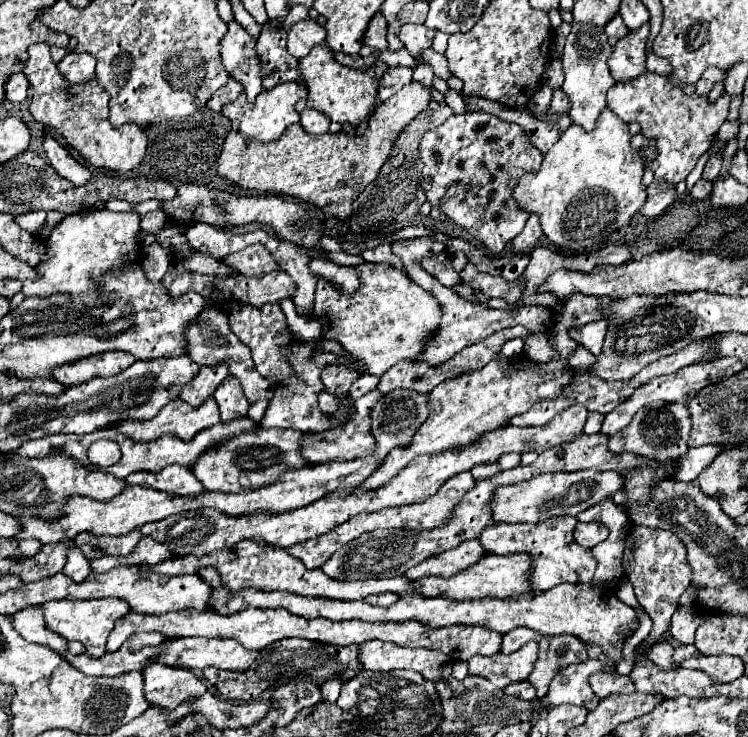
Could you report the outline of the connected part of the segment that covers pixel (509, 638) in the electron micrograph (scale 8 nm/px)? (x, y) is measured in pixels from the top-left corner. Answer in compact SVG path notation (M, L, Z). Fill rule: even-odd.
M518 627L518 629L512 629L510 633L504 635L504 641L502 641L502 653L512 653L512 651L518 651L522 645L530 643L530 641L540 641L542 639L542 633L534 633L534 629L526 629L526 627Z

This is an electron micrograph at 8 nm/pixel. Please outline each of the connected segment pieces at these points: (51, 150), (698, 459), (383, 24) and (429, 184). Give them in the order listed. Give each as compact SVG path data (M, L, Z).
M46 137L44 139L44 151L46 151L46 157L48 157L48 163L54 167L54 171L68 179L70 183L74 183L74 187L82 187L90 181L92 173L88 171L88 167L80 165L54 137Z
M702 445L702 447L688 449L688 453L680 457L678 461L680 469L676 471L674 477L678 481L694 481L716 459L716 455L724 451L726 451L726 445Z
M376 13L366 29L366 35L364 35L364 43L382 51L388 47L388 41L386 41L386 29L388 29L388 21L382 13Z
M478 111L478 113L462 113L462 115L452 115L452 117L448 117L446 123L442 123L440 127L428 131L428 133L422 137L418 151L420 151L420 161L424 163L424 169L422 169L422 187L424 187L424 191L426 191L428 203L430 203L434 209L442 211L442 213L444 213L448 219L452 219L456 225L464 227L464 229L468 231L468 235L472 235L478 243L482 243L492 255L500 255L500 253L512 243L512 239L524 229L524 223L526 223L526 219L528 219L528 213L520 211L518 205L516 205L516 201L512 199L512 189L516 187L518 179L520 179L524 173L528 173L528 171L538 171L538 169L540 169L540 163L542 163L542 153L528 141L528 135L520 129L520 125L502 121L502 119L498 119L496 115L488 115L488 113L482 113L482 111Z

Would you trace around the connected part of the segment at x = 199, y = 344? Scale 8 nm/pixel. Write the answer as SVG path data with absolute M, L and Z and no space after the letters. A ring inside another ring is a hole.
M204 309L196 321L190 325L190 329L186 331L186 339L188 339L188 355L194 363L198 363L200 367L214 367L218 363L226 363L229 368L229 374L240 379L244 395L248 399L250 405L254 405L258 399L270 399L274 393L270 393L272 383L266 381L266 377L262 377L256 369L254 369L254 361L252 361L252 353L250 347L244 345L242 341L238 341L238 337L230 331L228 325L228 317L216 309Z

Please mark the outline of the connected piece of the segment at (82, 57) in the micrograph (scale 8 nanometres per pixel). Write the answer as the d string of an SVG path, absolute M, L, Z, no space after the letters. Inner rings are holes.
M68 53L60 63L58 69L62 77L70 83L86 83L94 77L96 59L90 53Z

